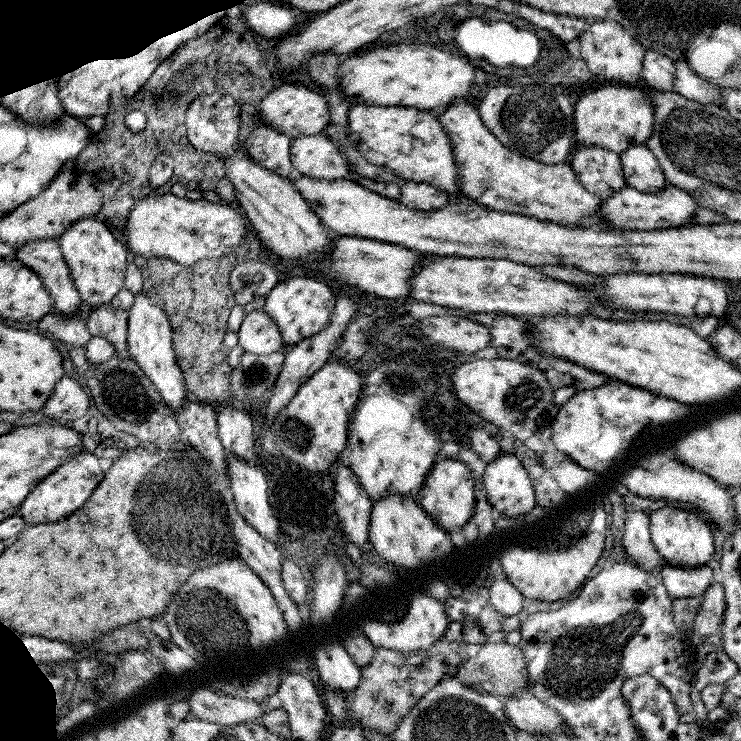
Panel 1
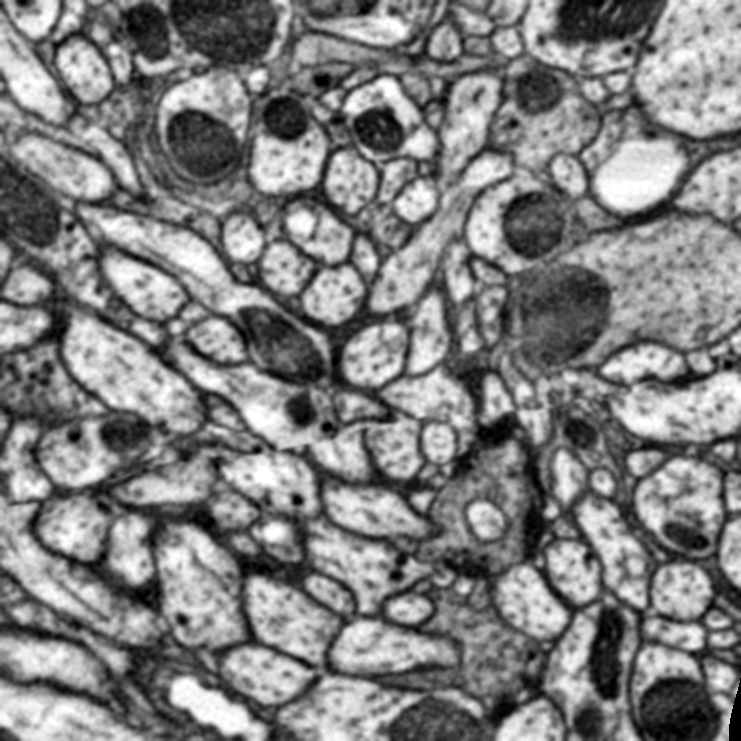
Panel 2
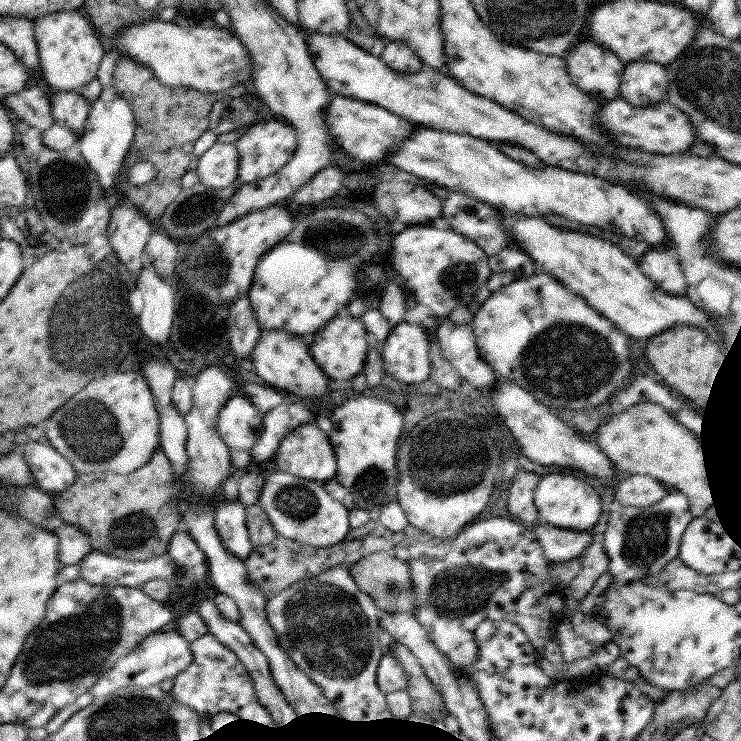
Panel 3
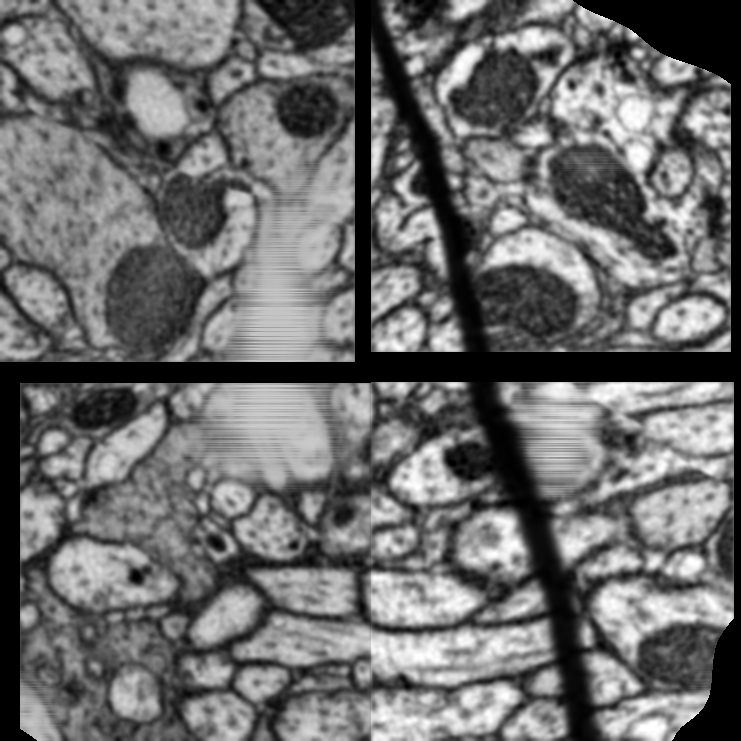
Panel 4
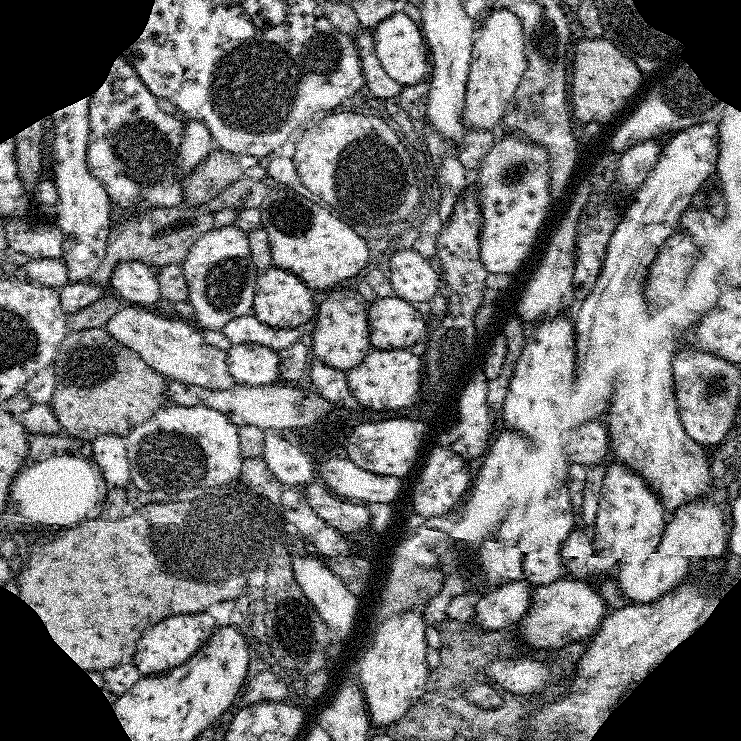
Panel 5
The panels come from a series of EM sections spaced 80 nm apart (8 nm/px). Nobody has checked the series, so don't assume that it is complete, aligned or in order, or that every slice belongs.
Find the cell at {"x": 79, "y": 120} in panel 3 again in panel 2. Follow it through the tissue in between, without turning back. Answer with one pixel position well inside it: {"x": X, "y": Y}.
{"x": 569, "y": 477}

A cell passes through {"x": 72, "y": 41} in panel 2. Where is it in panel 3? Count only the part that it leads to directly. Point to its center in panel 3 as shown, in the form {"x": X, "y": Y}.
{"x": 563, "y": 498}

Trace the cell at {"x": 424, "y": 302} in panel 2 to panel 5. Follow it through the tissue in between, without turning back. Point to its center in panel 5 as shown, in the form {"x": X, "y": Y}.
{"x": 345, "y": 479}

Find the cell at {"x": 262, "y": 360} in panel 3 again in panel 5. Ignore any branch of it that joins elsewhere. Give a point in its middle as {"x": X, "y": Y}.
{"x": 340, "y": 339}

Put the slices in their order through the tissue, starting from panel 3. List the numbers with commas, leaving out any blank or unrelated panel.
3, 1, 4, 5, 2

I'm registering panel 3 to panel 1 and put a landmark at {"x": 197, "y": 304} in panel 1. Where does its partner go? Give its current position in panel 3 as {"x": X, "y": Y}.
{"x": 166, "y": 125}

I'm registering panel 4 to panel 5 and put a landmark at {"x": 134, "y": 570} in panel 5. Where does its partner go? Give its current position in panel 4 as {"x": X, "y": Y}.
{"x": 98, "y": 237}

